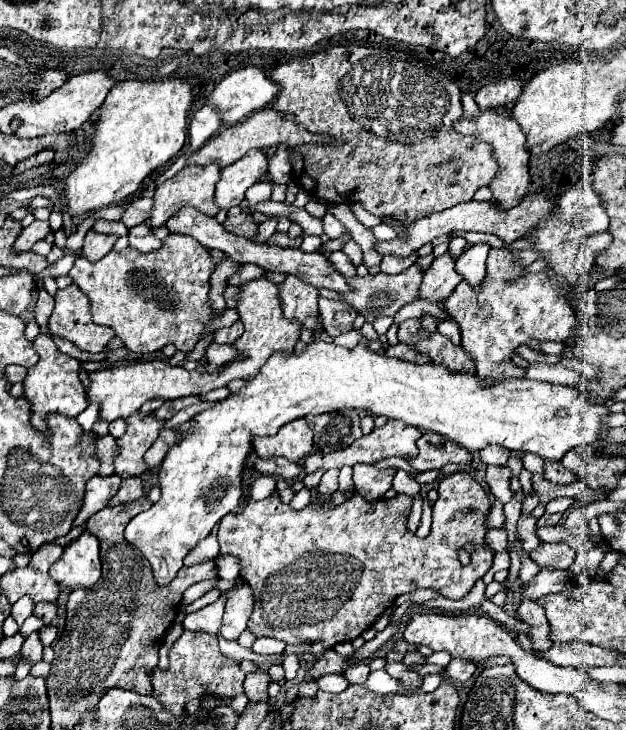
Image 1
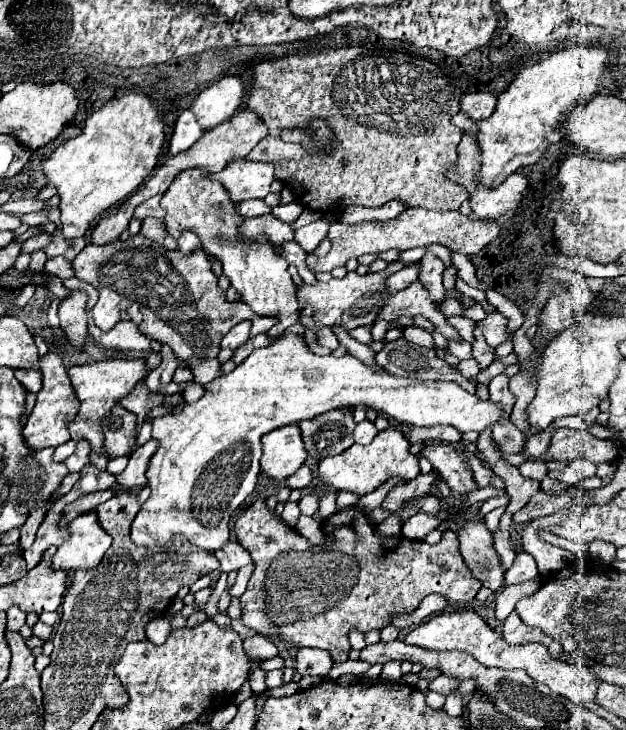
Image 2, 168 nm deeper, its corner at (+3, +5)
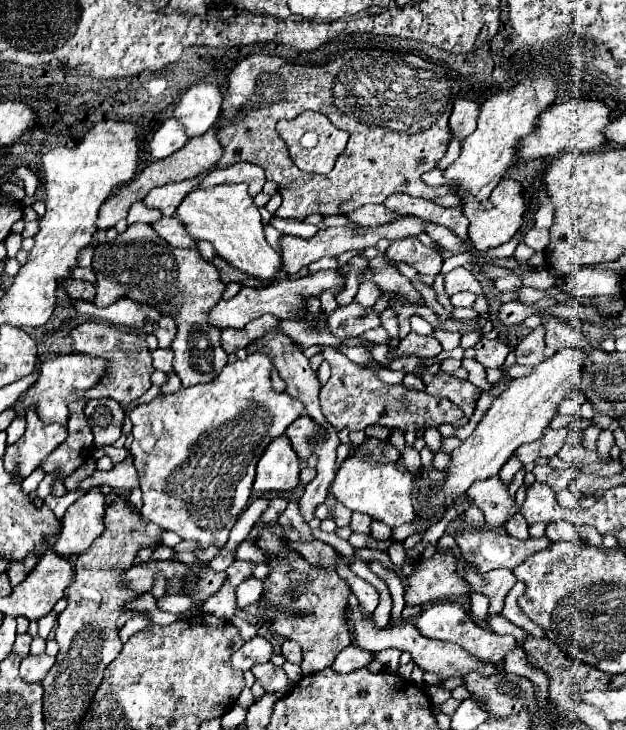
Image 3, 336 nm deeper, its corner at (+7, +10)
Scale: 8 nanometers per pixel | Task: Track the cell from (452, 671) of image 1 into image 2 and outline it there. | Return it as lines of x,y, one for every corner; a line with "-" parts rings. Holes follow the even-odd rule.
438,675
434,681
430,681
430,689
442,695
448,695
456,687
458,687
458,679
448,679
448,675

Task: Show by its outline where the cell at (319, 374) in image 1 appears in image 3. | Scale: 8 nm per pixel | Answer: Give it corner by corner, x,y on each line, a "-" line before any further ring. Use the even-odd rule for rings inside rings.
256,352
246,360
228,364
220,376
208,384
180,388
174,394
158,394
154,400
138,404
134,410
130,410
128,416
134,424
134,442
130,454
134,468
138,470
144,500
140,516
146,522
154,522
162,530
172,530
182,540
224,548
232,526
252,494
252,482
260,456
274,438
282,436
284,430
304,414
304,404
300,400
272,390
270,370
270,358
262,352

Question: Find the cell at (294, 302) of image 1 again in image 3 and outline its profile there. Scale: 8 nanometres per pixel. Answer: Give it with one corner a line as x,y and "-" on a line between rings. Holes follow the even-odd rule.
324,346
322,352
324,360
328,360
332,368
332,376
326,386
320,390
320,408
324,418
336,430
364,430
366,426
380,424
388,428
402,428
402,430
418,430
418,428
436,428
440,424
452,424
454,420
462,418
464,412
452,404
448,398
430,396
420,390
410,390
406,386
384,384
376,372
362,368
350,362
342,352
334,346
-
400,398
408,398
408,402
400,402

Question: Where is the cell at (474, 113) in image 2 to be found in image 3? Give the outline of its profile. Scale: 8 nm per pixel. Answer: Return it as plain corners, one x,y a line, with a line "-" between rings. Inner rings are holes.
456,100
454,110
450,114
450,134
456,136
460,142
476,130
476,118
480,114
480,104
474,100

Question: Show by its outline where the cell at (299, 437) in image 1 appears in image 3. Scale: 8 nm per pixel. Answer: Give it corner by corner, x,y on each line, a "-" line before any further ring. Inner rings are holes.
286,436
276,438
256,466
254,492
292,492
300,482
300,460

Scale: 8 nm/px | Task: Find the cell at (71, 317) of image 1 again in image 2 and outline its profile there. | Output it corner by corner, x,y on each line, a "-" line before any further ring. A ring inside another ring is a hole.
74,289
70,291
68,297
60,301
60,307
58,307
60,327
64,329
68,341
78,349
84,349
84,345
90,339
86,303
88,303
88,293
82,289

